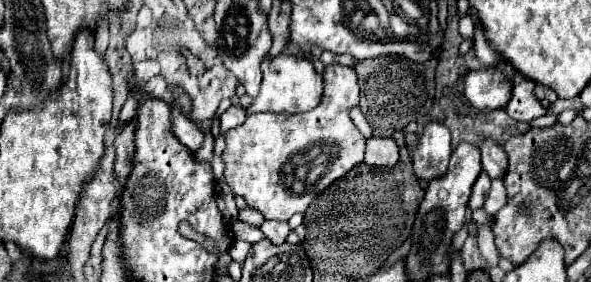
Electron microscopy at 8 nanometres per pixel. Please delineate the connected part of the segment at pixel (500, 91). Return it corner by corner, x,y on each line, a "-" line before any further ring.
497,67
469,71
465,77
465,97
479,111
503,109
513,93
513,81

